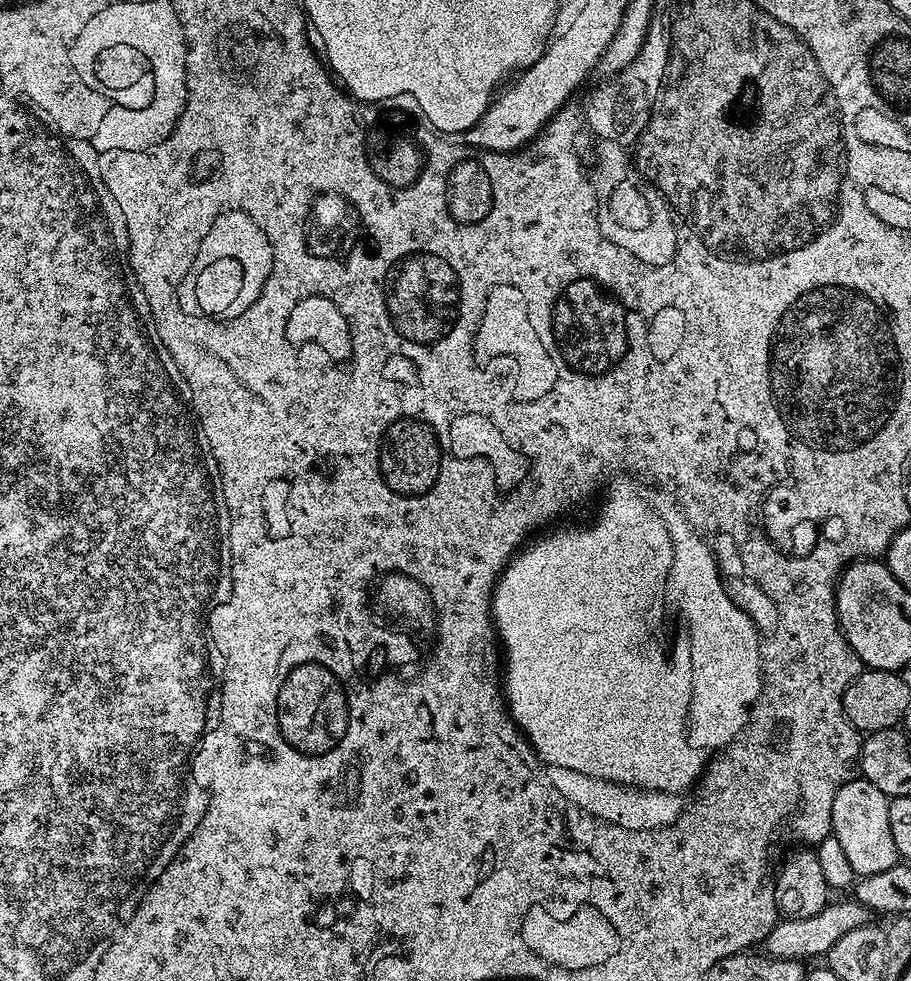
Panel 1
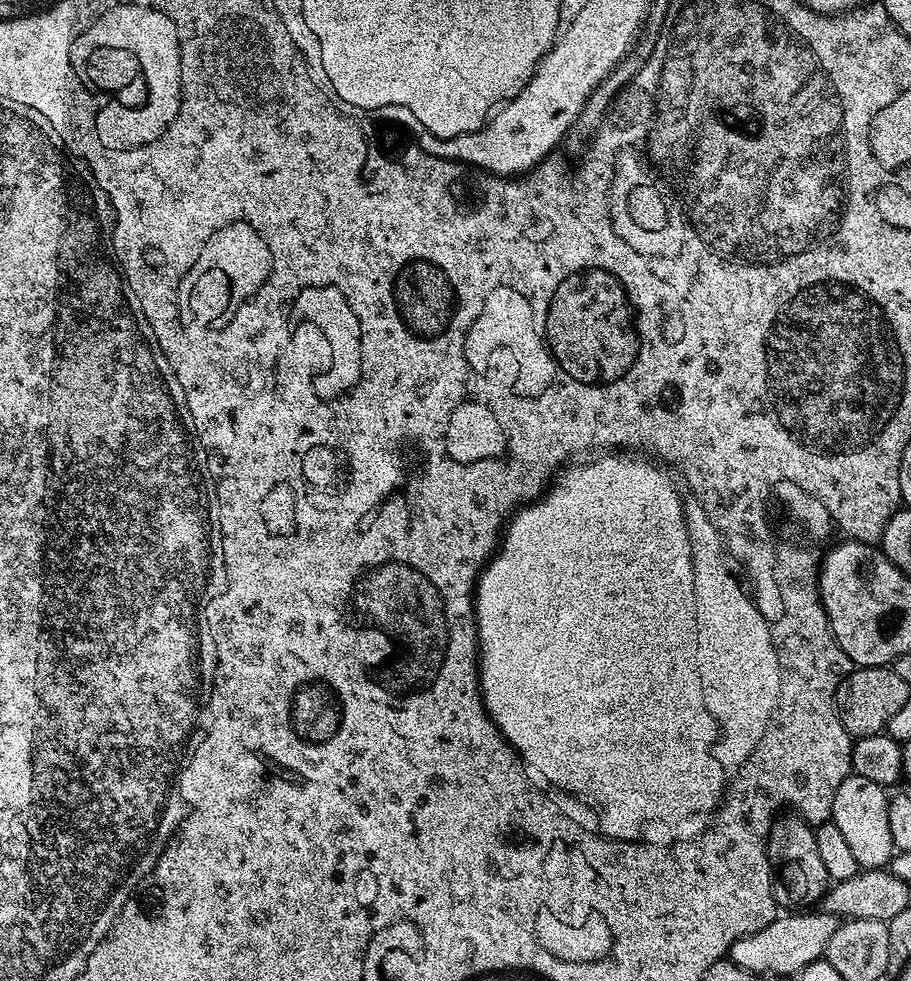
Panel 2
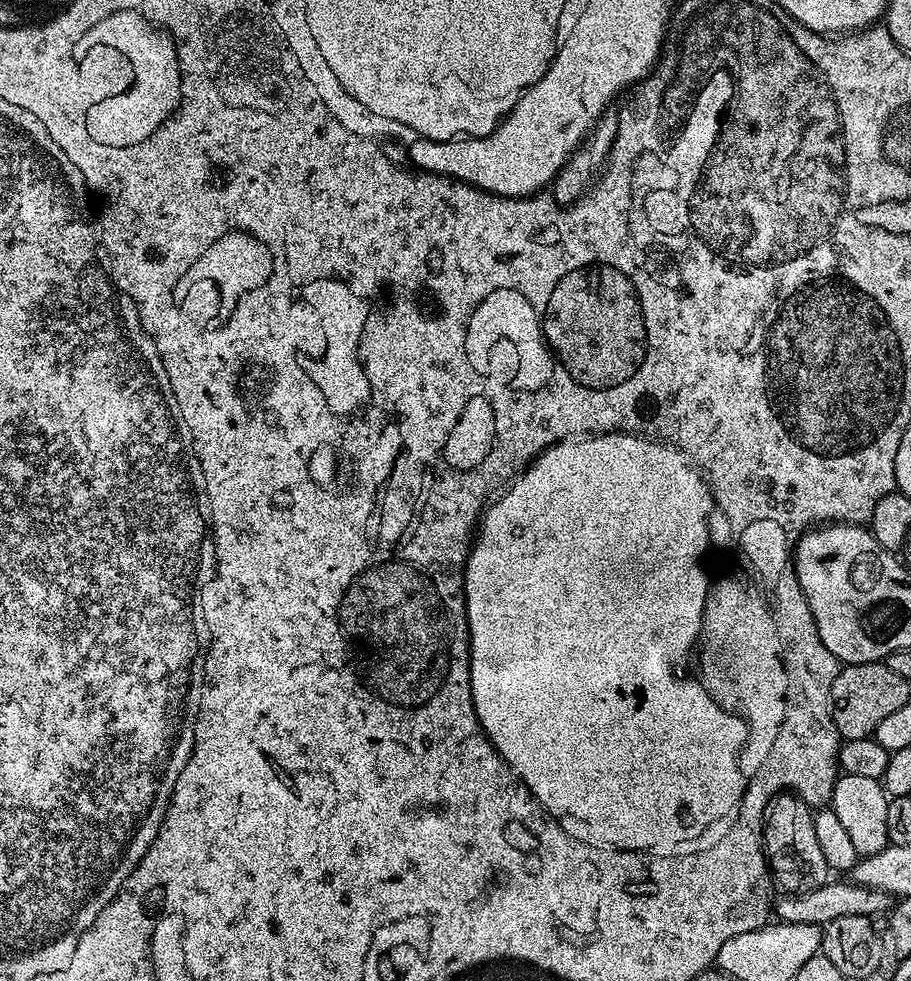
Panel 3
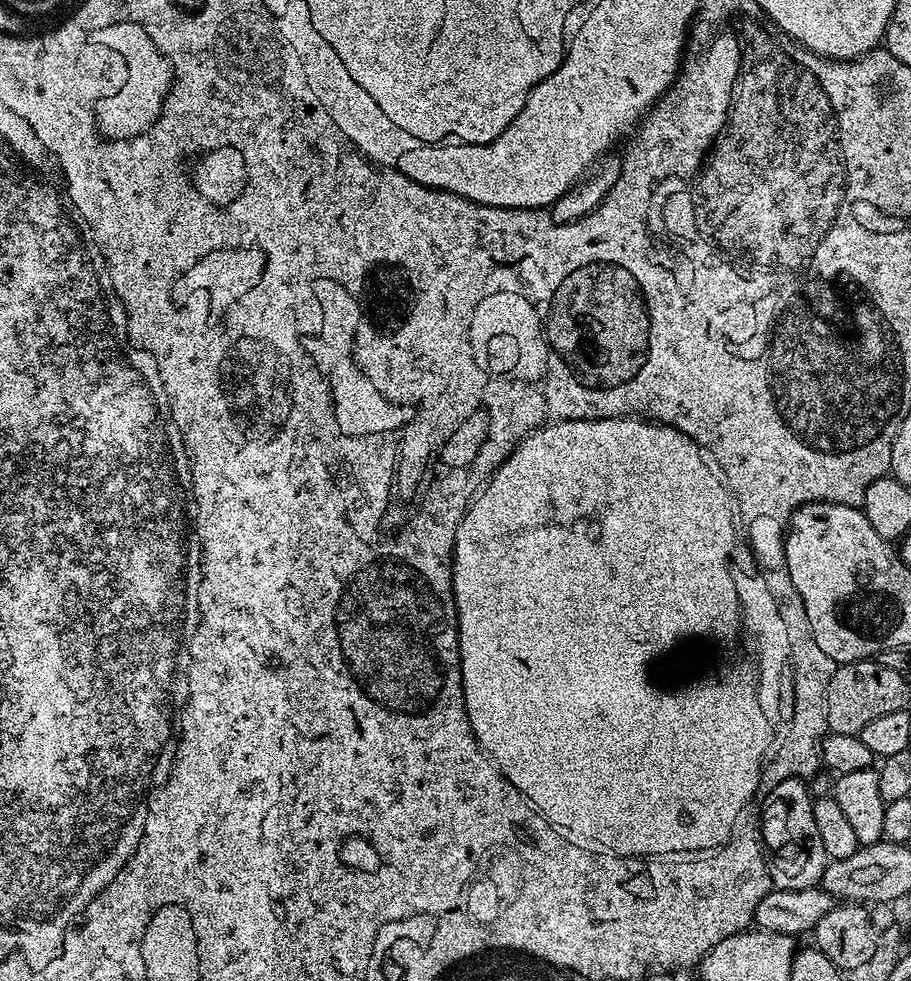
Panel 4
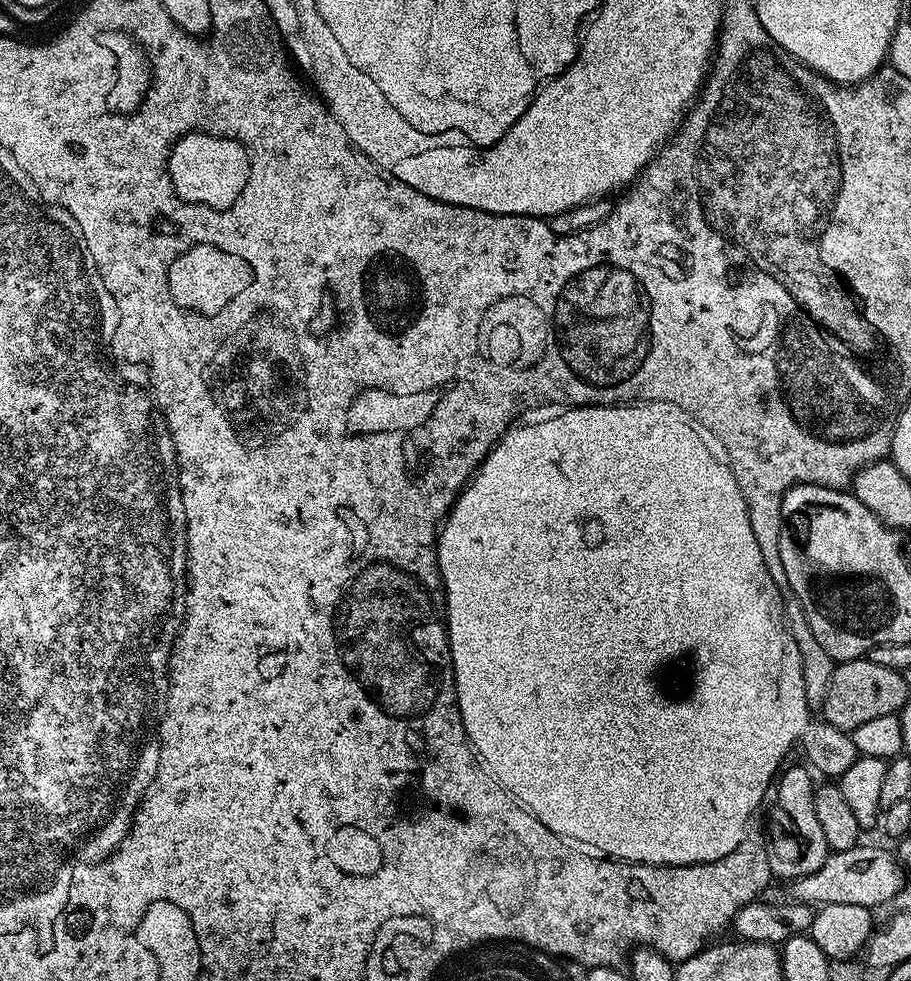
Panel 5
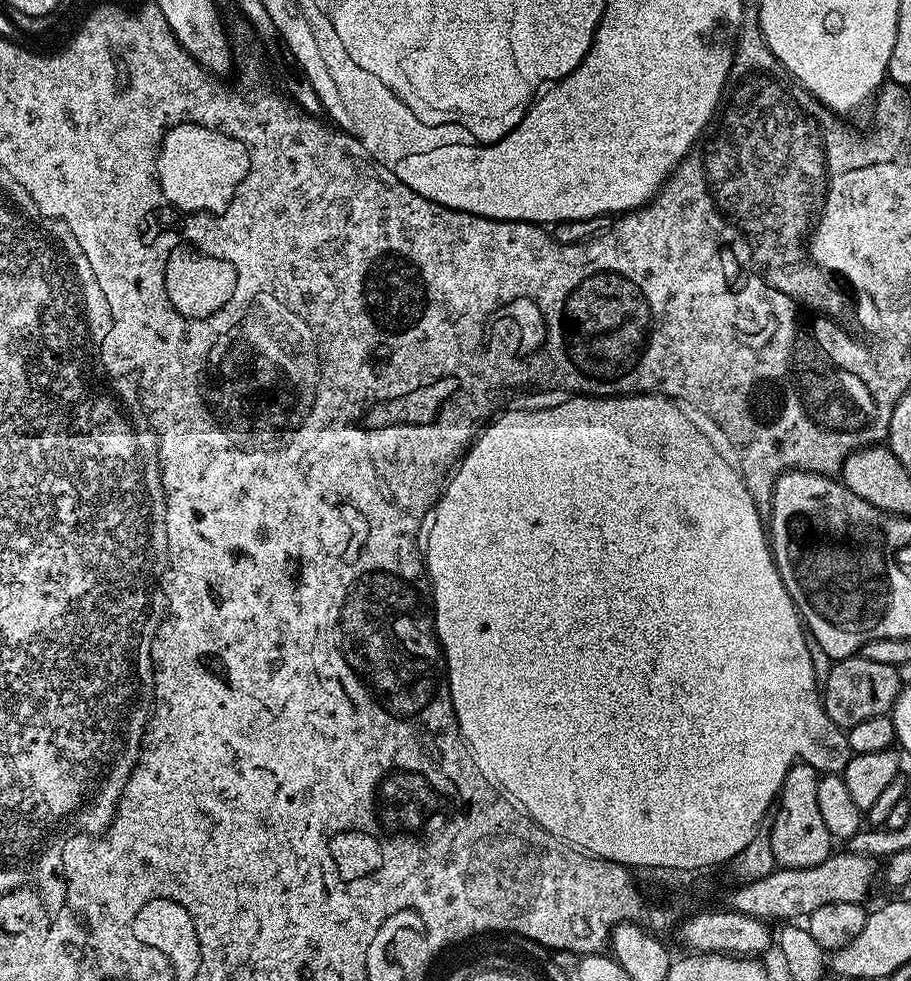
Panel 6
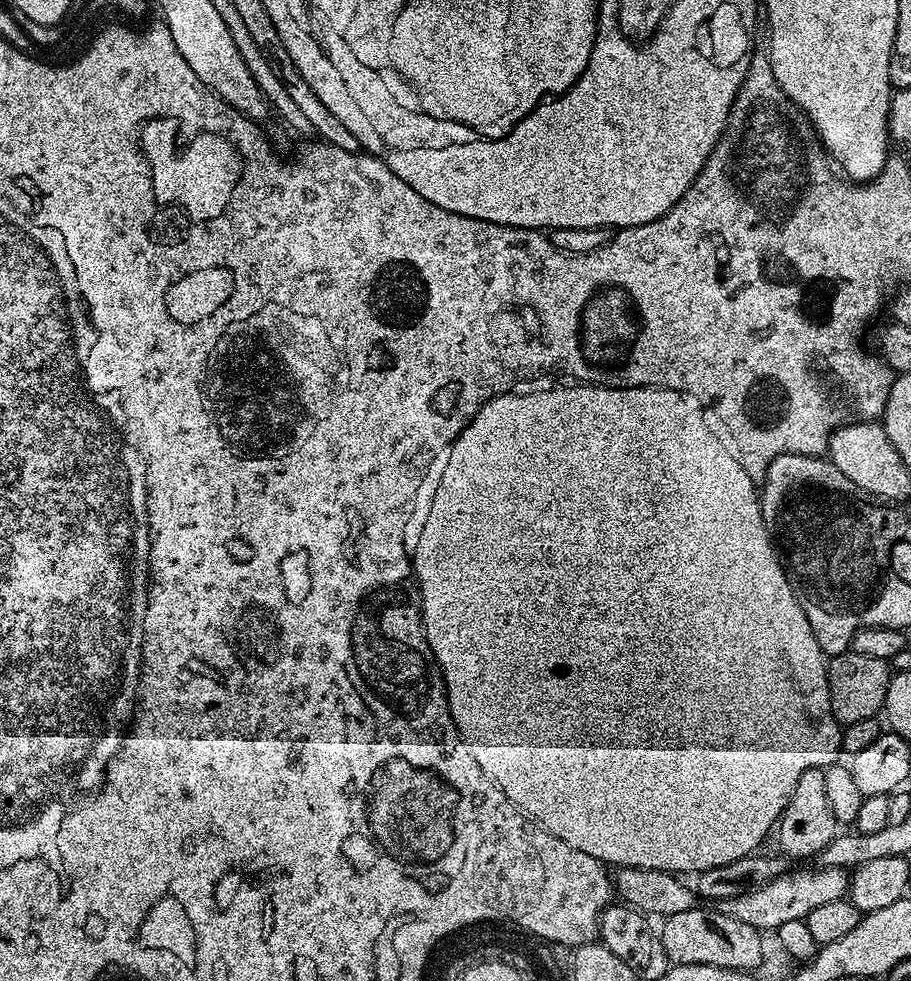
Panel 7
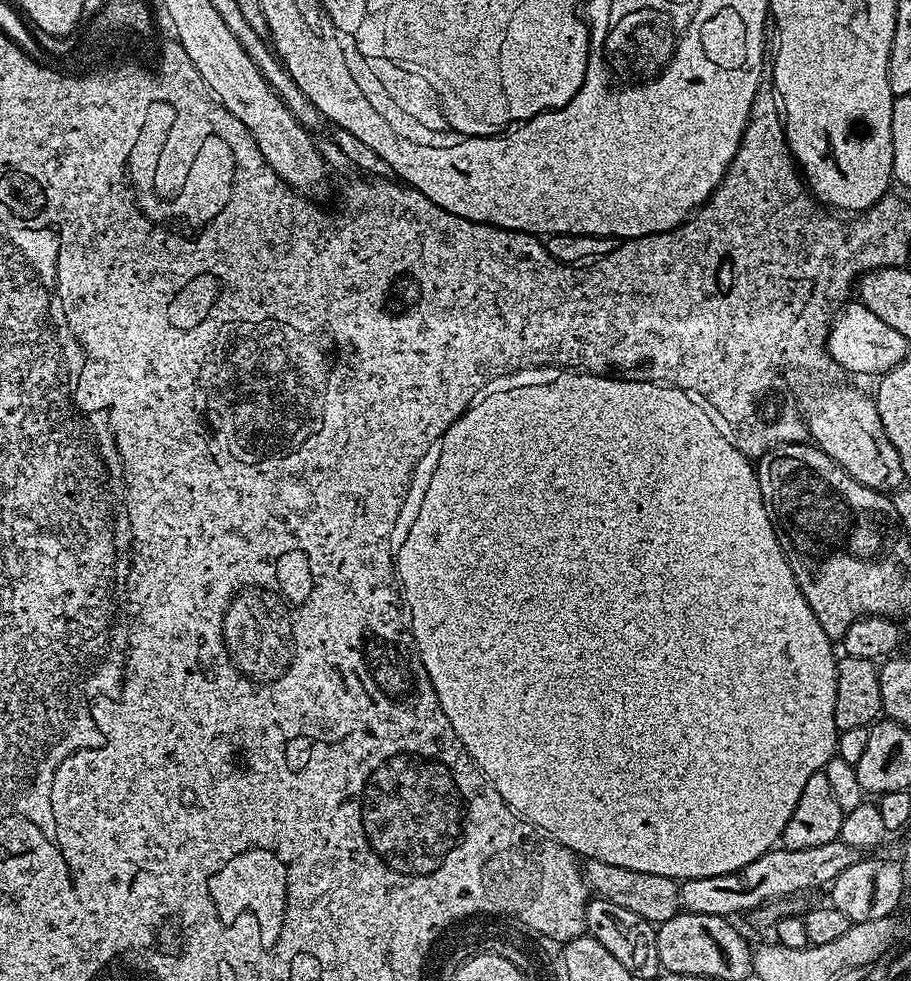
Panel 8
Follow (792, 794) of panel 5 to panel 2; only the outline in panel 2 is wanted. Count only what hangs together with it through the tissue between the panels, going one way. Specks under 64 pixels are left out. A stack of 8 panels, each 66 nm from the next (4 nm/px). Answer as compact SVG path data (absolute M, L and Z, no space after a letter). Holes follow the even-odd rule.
M784 814L773 823L768 837L768 855L778 881L778 904L781 909L808 910L819 905L830 887L830 879L818 854L813 825L805 817Z

